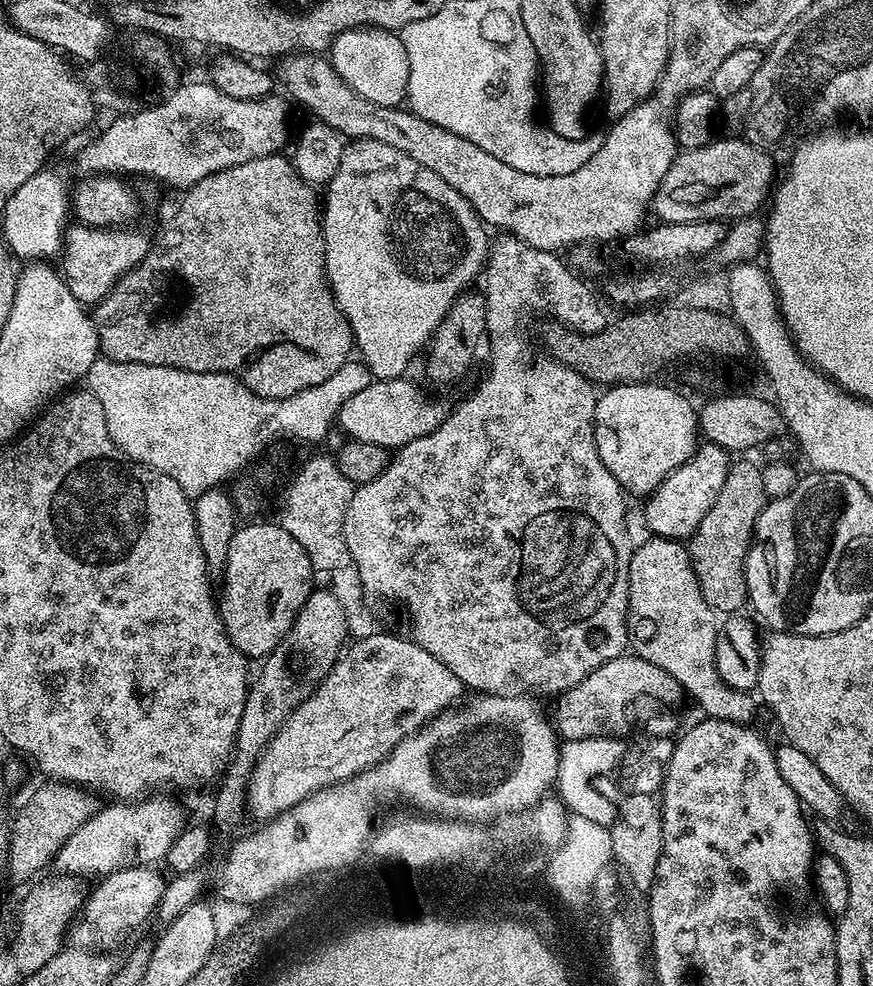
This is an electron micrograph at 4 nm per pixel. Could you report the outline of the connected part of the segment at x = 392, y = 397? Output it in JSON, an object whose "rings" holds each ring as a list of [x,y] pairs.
{"rings":[[[408,378],[373,379],[366,390],[358,390],[354,398],[346,398],[342,410],[336,415],[336,424],[349,440],[399,450],[402,445],[414,442],[414,438],[422,438],[434,431],[445,415],[446,408],[435,404],[430,397],[423,396],[419,386],[411,384]]]}

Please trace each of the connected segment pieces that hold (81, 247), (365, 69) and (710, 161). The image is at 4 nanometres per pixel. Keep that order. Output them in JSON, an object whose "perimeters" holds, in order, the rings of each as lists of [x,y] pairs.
{"perimeters":[[[[73,223],[65,231],[62,249],[62,275],[70,294],[82,306],[95,306],[110,294],[110,290],[126,275],[144,261],[150,240],[136,230],[114,228],[89,228],[87,224]]],[[[381,28],[346,30],[334,38],[330,63],[338,78],[350,86],[350,90],[362,94],[362,98],[391,108],[405,103],[410,82],[410,58],[406,58],[406,46],[397,33]]],[[[716,138],[701,148],[681,151],[670,170],[666,170],[666,178],[662,178],[652,199],[655,219],[666,224],[693,224],[703,220],[735,222],[759,213],[756,211],[760,203],[763,200],[765,203],[773,191],[776,164],[765,149],[739,139]]]]}

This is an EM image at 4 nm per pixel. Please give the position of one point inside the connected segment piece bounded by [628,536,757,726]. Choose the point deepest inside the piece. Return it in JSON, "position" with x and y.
{"position":[670,625]}

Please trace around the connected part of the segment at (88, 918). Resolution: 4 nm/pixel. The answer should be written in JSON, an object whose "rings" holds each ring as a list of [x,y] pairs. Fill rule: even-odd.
{"rings":[[[133,865],[131,868],[122,868],[110,875],[103,877],[93,891],[87,893],[79,918],[71,925],[68,936],[77,946],[88,949],[109,949],[126,938],[126,933],[140,927],[159,907],[162,894],[165,892],[167,879],[158,871],[157,867],[147,865]]]}

